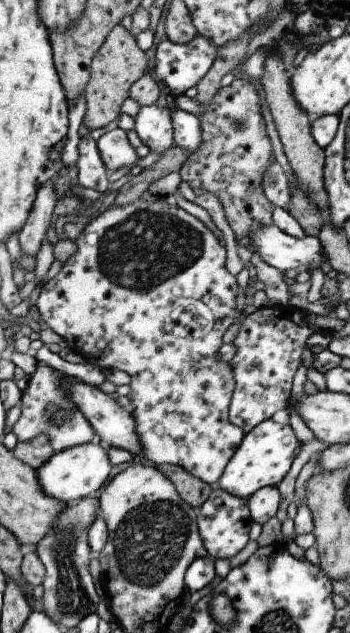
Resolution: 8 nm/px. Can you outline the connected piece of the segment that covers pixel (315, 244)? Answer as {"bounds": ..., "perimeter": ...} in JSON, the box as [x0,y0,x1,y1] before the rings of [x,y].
{"bounds":[247,224,325,273],"perimeter":[[[272,224],[251,227],[247,237],[251,239],[250,247],[261,255],[261,259],[281,273],[301,267],[308,267],[308,271],[317,273],[317,268],[325,259],[324,248],[317,236],[297,239]]]}

